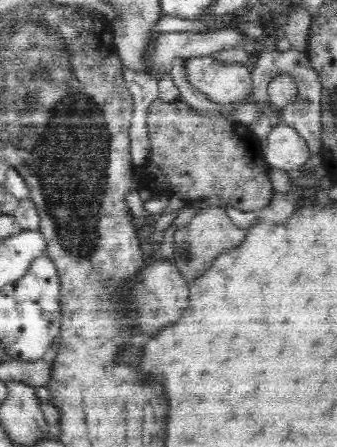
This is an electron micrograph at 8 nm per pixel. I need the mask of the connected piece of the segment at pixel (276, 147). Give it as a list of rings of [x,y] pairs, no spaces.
[[[276,120],[267,139],[268,145],[263,150],[263,157],[270,169],[289,171],[311,165],[312,156],[307,142],[293,126]]]

